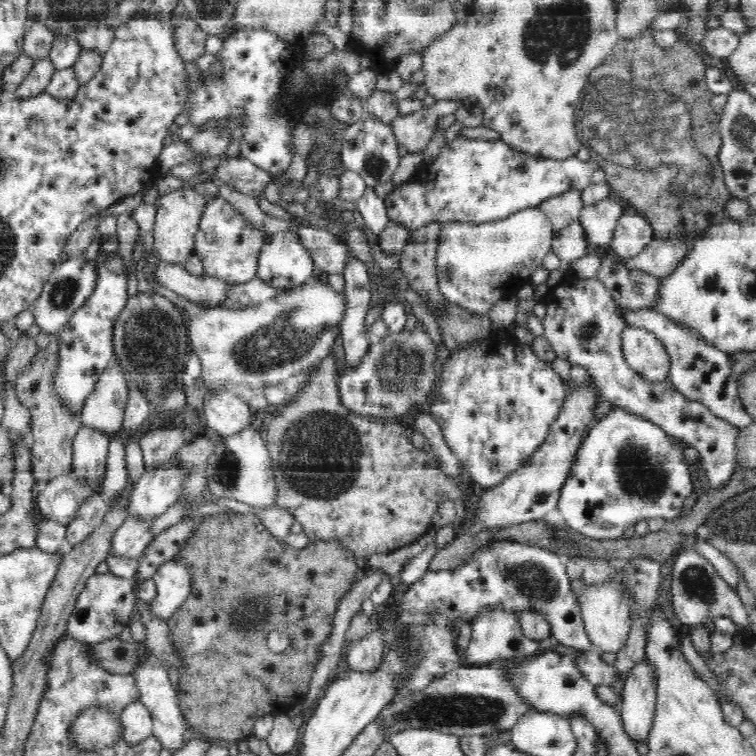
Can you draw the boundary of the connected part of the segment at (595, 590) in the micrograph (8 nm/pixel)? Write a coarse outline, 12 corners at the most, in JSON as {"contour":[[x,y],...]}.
{"contour":[[608,580],[578,590],[590,645],[618,655],[631,636],[628,603]]}

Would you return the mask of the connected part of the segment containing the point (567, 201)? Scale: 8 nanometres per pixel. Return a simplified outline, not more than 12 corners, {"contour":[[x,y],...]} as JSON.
{"contour":[[571,190],[544,200],[538,208],[557,235],[578,221],[581,192]]}

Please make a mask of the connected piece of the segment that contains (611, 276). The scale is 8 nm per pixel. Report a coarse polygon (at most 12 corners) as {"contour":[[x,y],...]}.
{"contour":[[602,255],[596,279],[622,310],[654,309],[660,280]]}

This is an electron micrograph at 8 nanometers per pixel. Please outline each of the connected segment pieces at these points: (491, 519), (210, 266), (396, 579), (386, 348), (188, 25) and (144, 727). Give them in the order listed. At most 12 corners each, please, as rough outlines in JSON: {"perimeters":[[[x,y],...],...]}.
{"perimeters":[[[593,381],[568,391],[544,444],[480,494],[475,528],[557,507],[594,419]],[[221,195],[205,198],[193,254],[228,284],[256,277],[267,237]],[[436,531],[400,547],[370,558],[369,571],[382,571],[393,585],[406,560],[436,542]],[[373,341],[337,383],[343,405],[410,425],[440,380],[434,341]],[[178,19],[174,45],[182,59],[204,56],[206,38],[196,22]],[[142,699],[118,716],[123,741],[141,744],[154,735],[153,718]]]}

